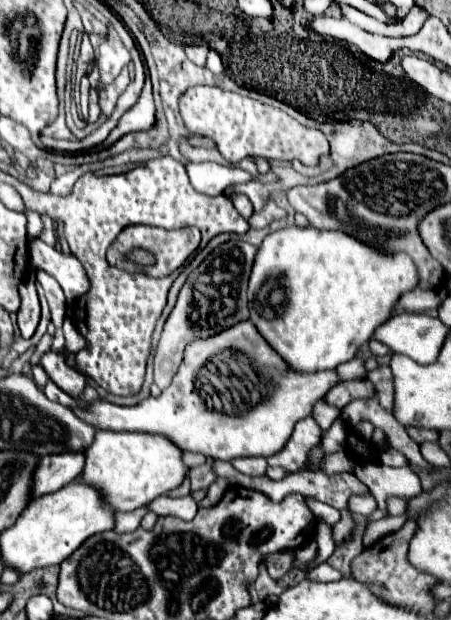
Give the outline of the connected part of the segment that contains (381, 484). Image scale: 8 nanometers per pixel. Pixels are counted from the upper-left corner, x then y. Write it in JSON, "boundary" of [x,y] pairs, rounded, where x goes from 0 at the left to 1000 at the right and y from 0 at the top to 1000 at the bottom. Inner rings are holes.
{"boundary":[[[843,745],[834,748],[794,748],[785,755],[789,771],[798,771],[816,790],[829,797],[838,821],[856,829],[860,800],[887,800],[887,803],[918,803],[936,797],[936,784],[927,774],[927,765],[909,755],[865,755]],[[927,777],[927,781],[922,781]]]}

